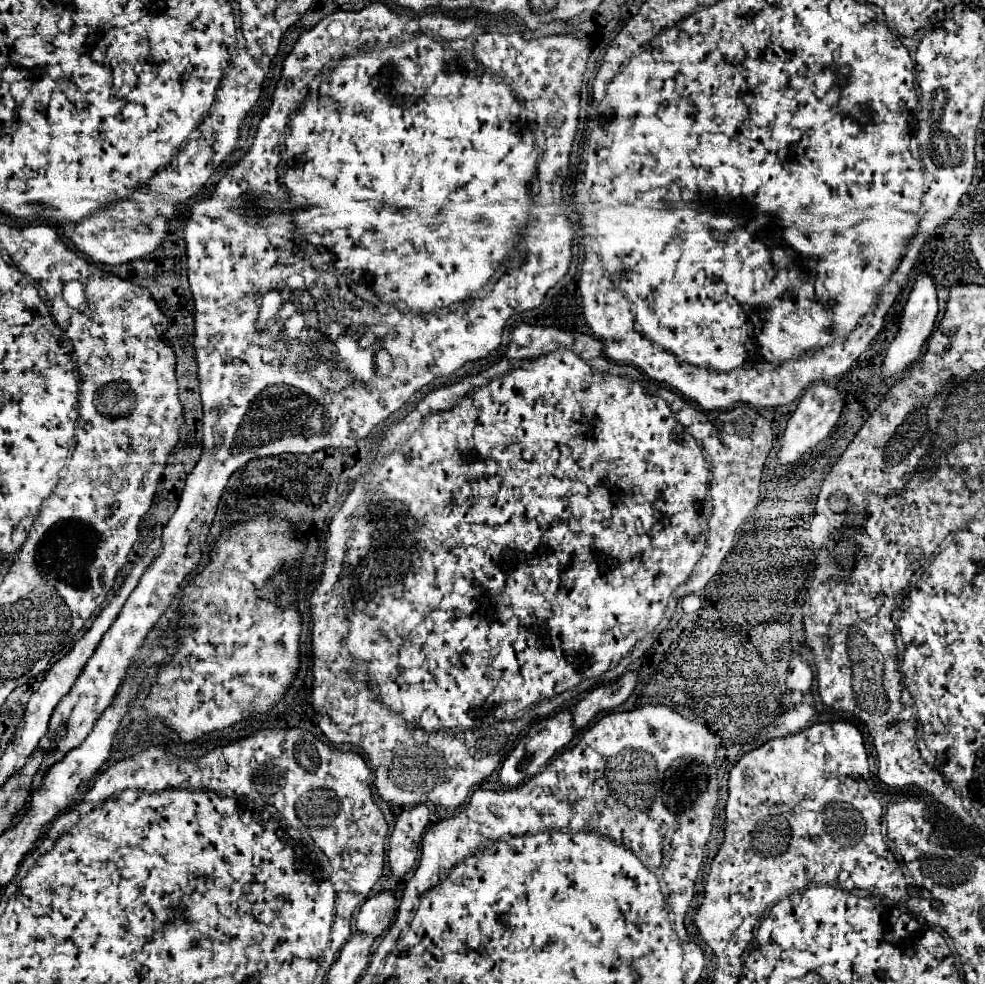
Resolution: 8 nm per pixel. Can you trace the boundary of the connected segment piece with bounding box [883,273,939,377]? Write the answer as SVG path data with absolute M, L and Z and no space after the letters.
M919 273L915 283L913 283L913 289L911 289L911 295L907 299L907 305L903 309L899 333L897 333L897 337L893 339L893 343L891 343L889 351L887 351L887 357L885 357L885 363L883 363L883 377L899 375L901 371L905 371L921 355L921 347L923 347L923 343L927 341L927 337L931 335L931 331L935 327L937 313L939 313L939 303L937 303L935 277L929 275L929 273Z

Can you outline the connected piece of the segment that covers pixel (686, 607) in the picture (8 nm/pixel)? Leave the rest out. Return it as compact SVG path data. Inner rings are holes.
M694 594L686 595L682 598L681 605L685 613L694 613L701 608L701 599Z

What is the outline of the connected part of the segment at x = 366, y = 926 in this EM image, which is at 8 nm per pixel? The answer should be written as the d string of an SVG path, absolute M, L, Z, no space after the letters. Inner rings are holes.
M383 889L381 893L369 897L357 915L357 929L363 933L371 933L375 937L383 935L389 929L393 917L397 913L397 899L393 889Z

